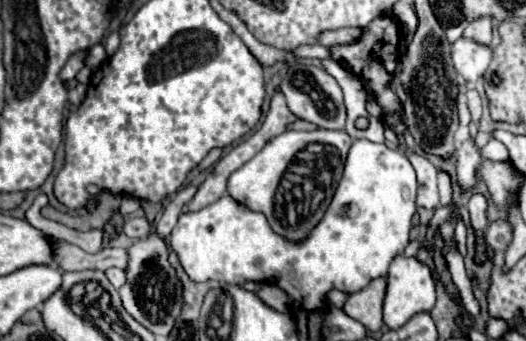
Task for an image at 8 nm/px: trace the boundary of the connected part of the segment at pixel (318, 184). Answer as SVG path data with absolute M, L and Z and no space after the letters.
M286 130L228 180L228 192L250 210L262 212L276 234L288 240L302 240L326 212L334 190L342 178L346 154L352 138L344 130Z

